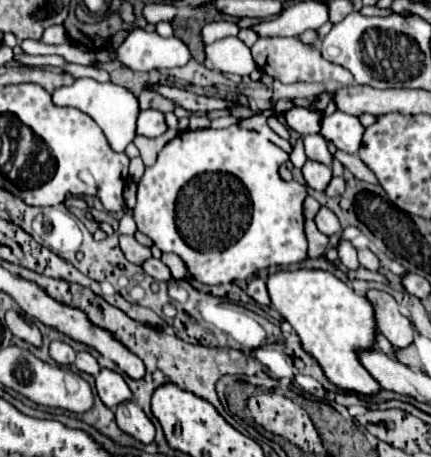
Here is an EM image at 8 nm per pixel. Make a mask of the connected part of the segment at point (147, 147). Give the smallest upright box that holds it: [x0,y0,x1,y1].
[133,130,177,166]

